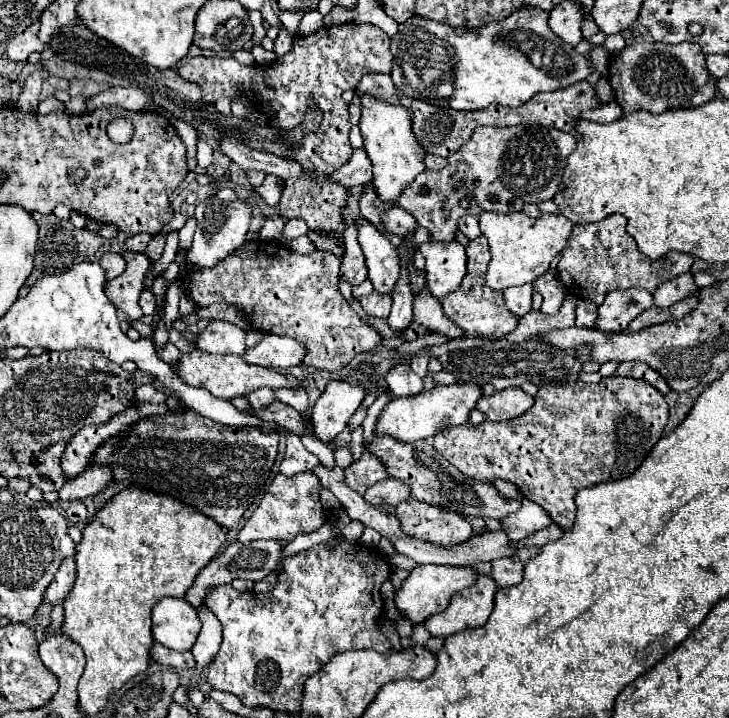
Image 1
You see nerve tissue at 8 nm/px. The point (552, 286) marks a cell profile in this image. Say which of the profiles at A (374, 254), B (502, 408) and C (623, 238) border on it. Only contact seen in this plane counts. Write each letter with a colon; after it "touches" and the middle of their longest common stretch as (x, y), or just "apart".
A: apart
B: apart
C: touches (561, 281)

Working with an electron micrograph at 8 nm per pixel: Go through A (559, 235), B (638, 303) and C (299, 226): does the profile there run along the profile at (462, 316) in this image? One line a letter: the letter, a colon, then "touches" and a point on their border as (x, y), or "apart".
A: touches (487, 265)
B: apart
C: apart

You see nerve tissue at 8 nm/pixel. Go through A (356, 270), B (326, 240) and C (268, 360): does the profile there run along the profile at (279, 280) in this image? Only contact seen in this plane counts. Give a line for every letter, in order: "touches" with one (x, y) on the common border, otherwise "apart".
A: touches (340, 267)
B: touches (330, 251)
C: touches (292, 338)

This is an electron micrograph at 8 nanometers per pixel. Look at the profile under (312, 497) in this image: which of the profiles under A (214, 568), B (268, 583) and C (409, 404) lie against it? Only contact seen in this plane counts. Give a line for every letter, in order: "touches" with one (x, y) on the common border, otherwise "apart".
A: touches (262, 539)
B: apart
C: apart

